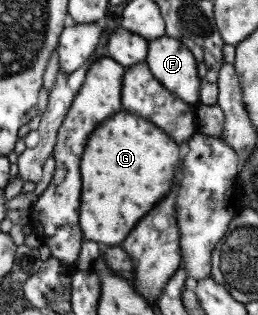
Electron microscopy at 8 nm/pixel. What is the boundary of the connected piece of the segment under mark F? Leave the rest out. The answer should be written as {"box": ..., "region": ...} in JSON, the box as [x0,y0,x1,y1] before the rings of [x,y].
{"box":[145,36,199,107],"region":[[[161,36],[148,41],[145,63],[152,76],[193,107],[199,100],[199,82],[193,54],[175,38]]]}

